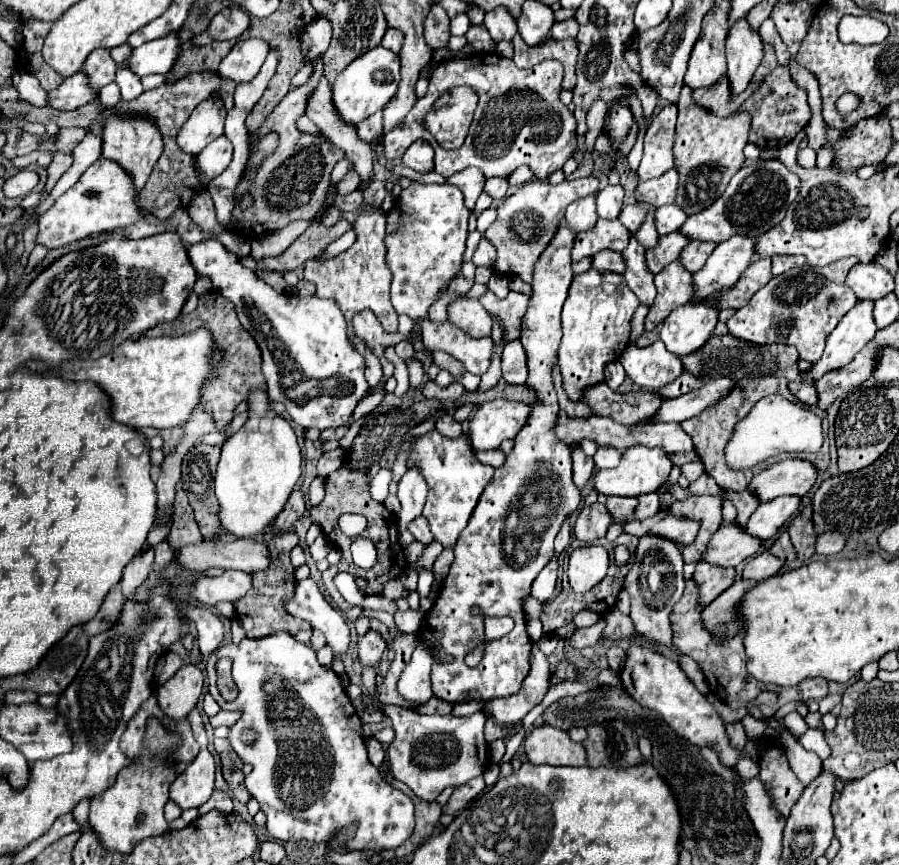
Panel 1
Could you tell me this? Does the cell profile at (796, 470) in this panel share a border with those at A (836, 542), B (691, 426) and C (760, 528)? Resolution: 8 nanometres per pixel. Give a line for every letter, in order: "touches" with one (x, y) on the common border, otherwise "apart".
A: apart
B: touches (754, 475)
C: touches (781, 496)

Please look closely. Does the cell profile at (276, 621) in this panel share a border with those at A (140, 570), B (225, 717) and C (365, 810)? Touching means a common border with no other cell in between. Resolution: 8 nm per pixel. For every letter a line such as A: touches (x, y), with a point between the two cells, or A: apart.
A: apart
B: apart
C: touches (270, 634)

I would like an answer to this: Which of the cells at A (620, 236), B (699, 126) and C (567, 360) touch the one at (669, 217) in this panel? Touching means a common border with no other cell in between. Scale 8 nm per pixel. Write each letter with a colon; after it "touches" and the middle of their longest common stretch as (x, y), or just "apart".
A: apart
B: touches (681, 209)
C: apart

